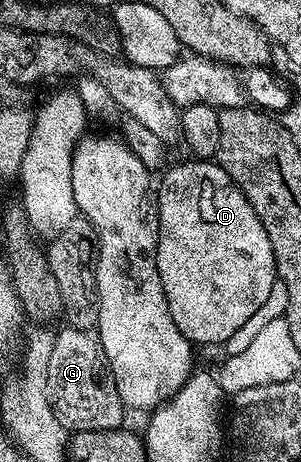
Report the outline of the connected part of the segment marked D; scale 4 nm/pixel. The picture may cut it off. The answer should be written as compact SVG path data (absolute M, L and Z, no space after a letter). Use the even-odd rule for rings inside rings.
M190 161L183 162L180 166L168 165L162 171L161 177L163 179L160 182L158 179L157 182L157 205L159 207L157 272L161 276L163 299L169 304L169 316L173 316L173 324L177 324L181 336L185 336L196 347L215 346L218 342L219 345L226 344L229 336L233 336L233 332L237 332L237 328L241 328L241 324L245 324L245 320L249 320L249 316L253 316L253 312L257 312L257 308L261 308L261 304L265 304L265 300L269 297L269 292L273 292L273 284L277 280L275 257L273 256L273 244L269 244L269 232L265 232L253 204L249 204L249 200L243 195L242 188L220 168L218 161Z

